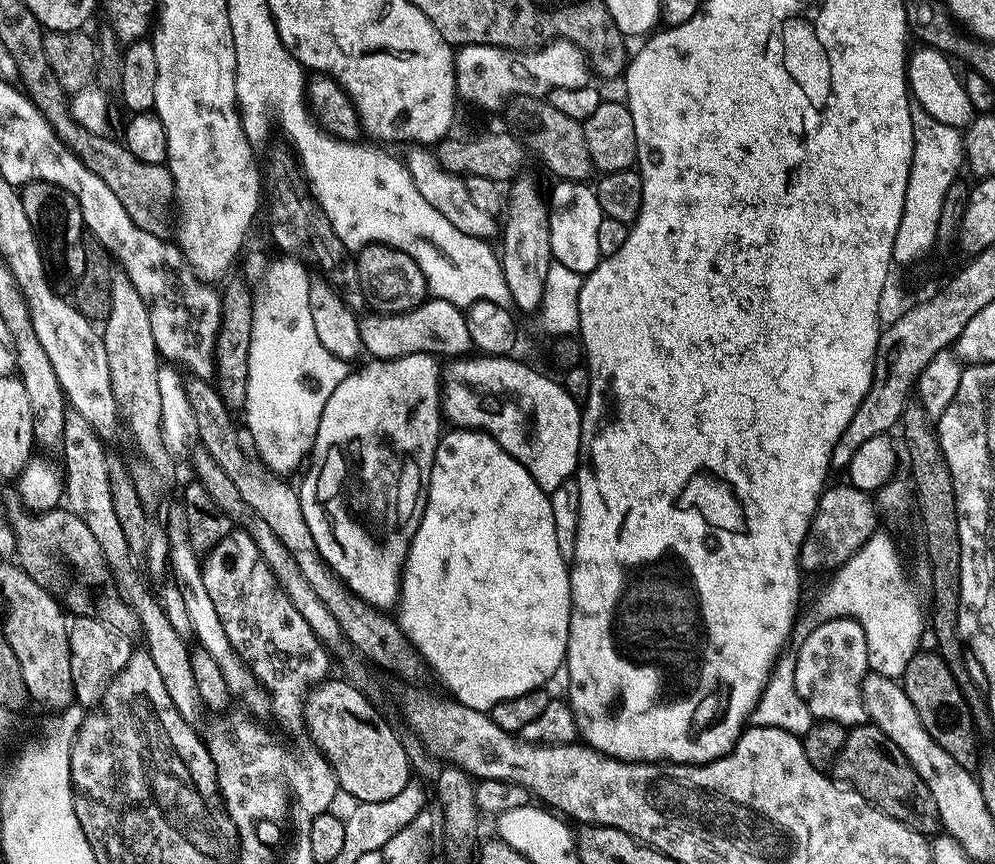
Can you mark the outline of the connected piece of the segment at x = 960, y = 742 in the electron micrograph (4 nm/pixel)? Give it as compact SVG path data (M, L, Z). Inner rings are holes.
M917 651L906 666L902 683L906 690L906 698L914 702L914 710L918 710L918 718L922 718L922 726L930 730L930 738L958 762L958 766L975 769L978 763L976 754L976 737L978 731L972 724L973 713L968 712L969 701L964 700L959 692L958 683L947 669L946 662L935 651Z

